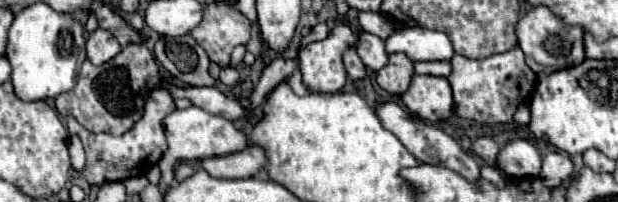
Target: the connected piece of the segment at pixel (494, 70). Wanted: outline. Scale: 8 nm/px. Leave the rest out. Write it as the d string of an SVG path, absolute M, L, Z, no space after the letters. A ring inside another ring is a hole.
M518 46L504 54L494 54L482 60L470 60L460 54L456 54L452 60L452 74L448 76L448 82L454 92L456 102L456 114L460 118L470 118L480 124L500 124L510 122L514 112L520 104L530 100L536 74L526 66L524 54Z

